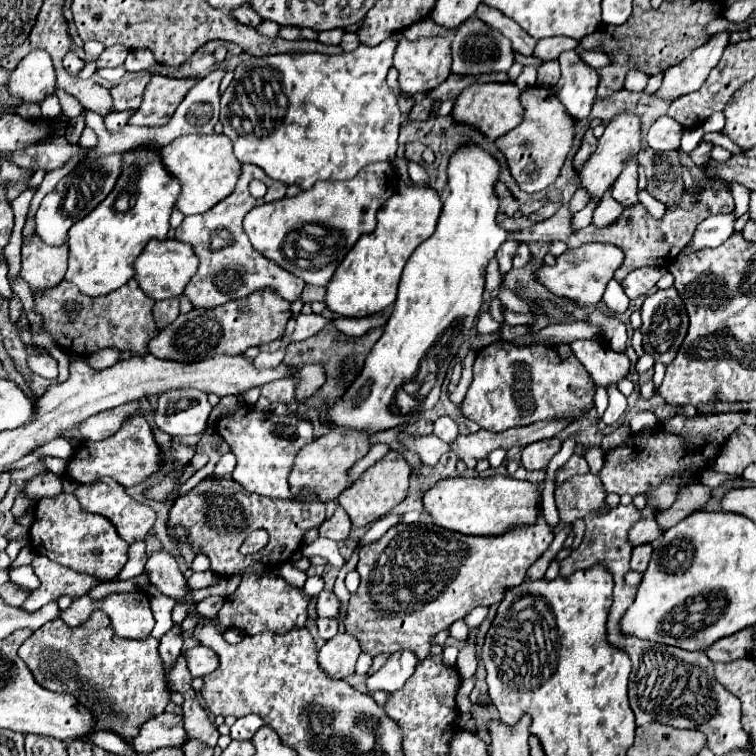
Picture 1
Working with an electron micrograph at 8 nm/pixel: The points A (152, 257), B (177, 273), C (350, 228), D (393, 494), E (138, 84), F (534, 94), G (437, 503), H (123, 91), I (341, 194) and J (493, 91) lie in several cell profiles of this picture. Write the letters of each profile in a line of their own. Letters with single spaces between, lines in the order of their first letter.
A B
C I
D
E H
F
G
J

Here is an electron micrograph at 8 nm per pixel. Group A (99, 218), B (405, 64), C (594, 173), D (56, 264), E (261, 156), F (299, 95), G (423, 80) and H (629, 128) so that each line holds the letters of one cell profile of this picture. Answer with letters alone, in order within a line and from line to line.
A
B G
C H
D
E F

